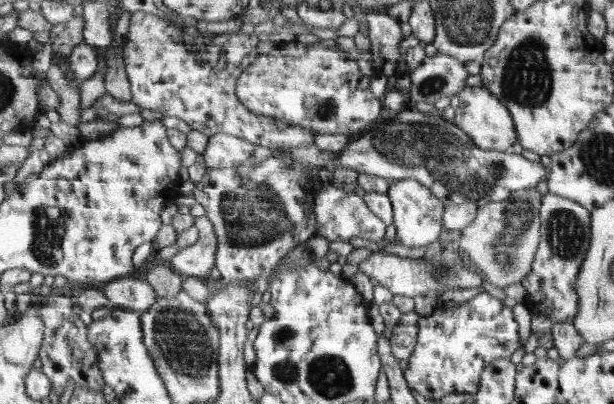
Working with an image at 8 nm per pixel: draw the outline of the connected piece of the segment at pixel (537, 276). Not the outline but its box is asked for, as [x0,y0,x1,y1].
[521,192,592,324]

